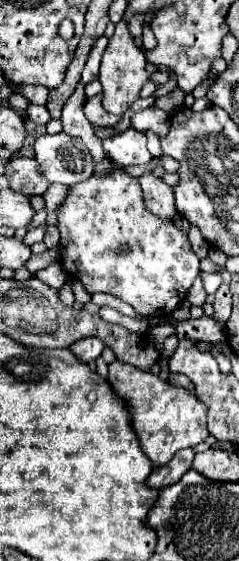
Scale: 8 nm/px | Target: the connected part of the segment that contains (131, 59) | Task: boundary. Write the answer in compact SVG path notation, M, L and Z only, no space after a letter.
M121 19L115 25L115 33L109 39L109 45L103 53L101 69L99 69L99 81L103 85L103 107L105 107L105 111L109 111L113 115L123 115L133 105L133 101L139 99L139 91L141 91L143 83L149 79L145 65L147 65L147 61L145 61L143 49L135 45L133 35L129 33L125 19Z

